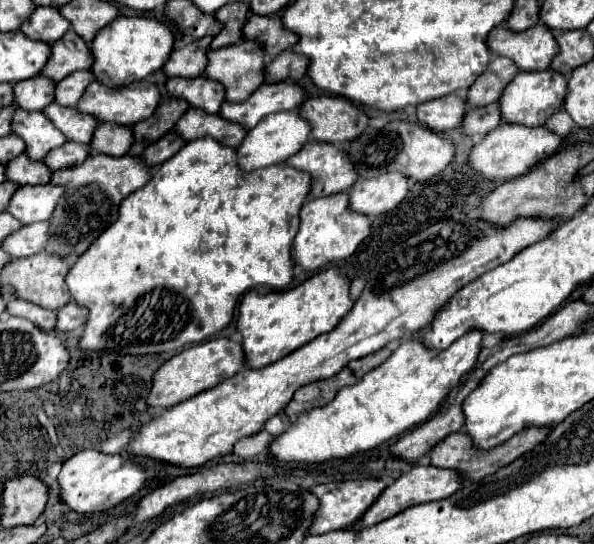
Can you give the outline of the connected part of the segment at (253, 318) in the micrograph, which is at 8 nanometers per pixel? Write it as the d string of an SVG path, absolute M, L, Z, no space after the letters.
M328 267L292 289L268 291L266 295L258 295L256 289L248 291L244 295L244 305L240 301L238 307L238 329L242 333L246 363L260 369L282 359L314 337L332 331L352 307L350 279L340 267Z

